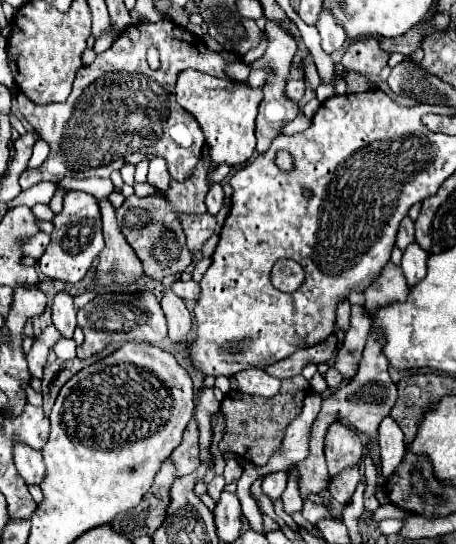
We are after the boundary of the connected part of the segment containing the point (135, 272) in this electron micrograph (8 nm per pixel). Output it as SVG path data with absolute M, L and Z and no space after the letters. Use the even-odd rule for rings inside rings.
M99 199L99 211L103 219L105 247L99 253L97 283L99 285L129 283L141 277L143 275L141 261L121 231L121 225L115 215L115 207L109 203L109 199Z

